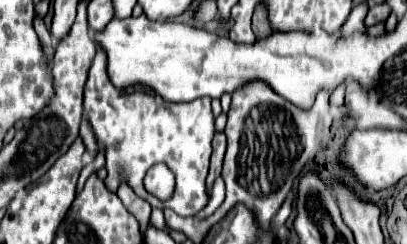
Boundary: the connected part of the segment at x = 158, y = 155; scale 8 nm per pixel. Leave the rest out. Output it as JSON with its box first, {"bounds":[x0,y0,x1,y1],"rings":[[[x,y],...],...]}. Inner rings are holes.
{"bounds":[83,51,215,217],"rings":[[[97,51],[89,69],[83,105],[97,143],[105,147],[105,167],[109,171],[105,185],[109,191],[115,193],[121,181],[125,181],[139,197],[147,199],[151,207],[169,207],[183,217],[197,215],[209,201],[205,179],[215,133],[211,101],[209,97],[201,97],[189,103],[165,103],[157,99],[153,91],[117,91],[105,75],[105,53]],[[155,163],[165,163],[175,173],[175,191],[165,203],[149,195],[143,187],[143,177]]]}

